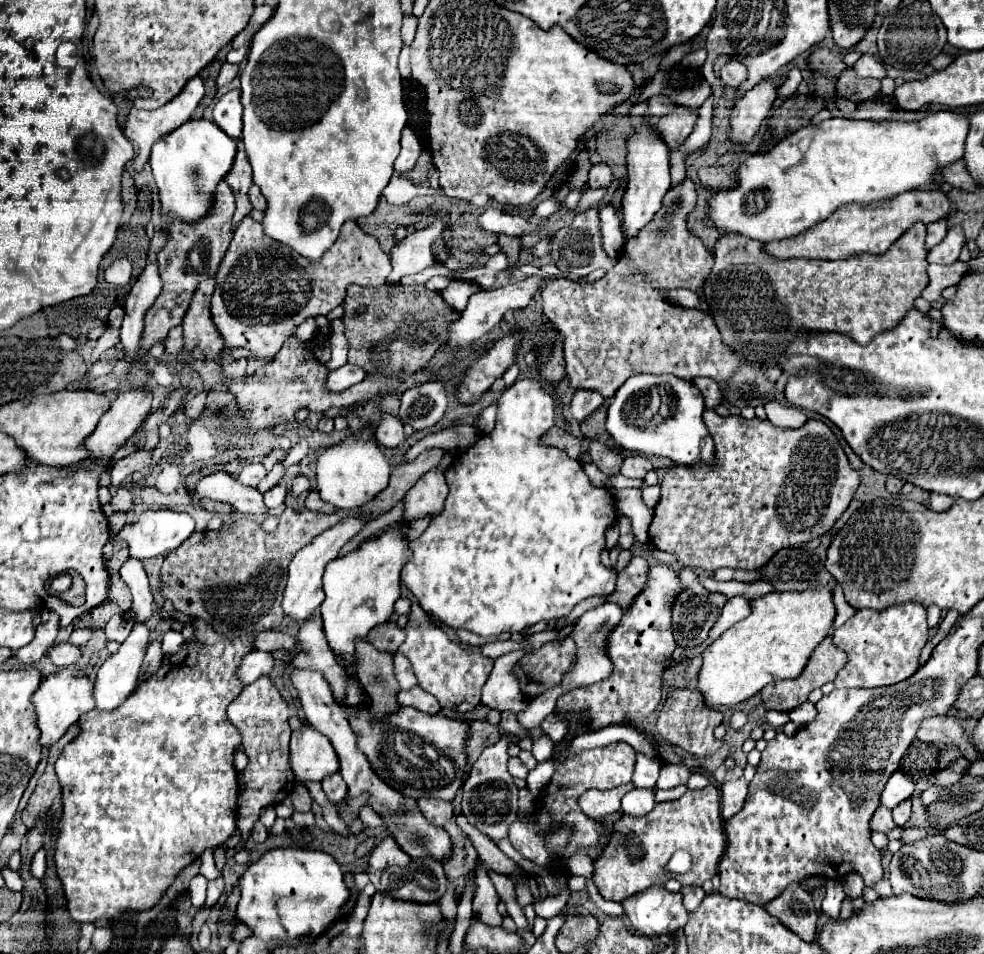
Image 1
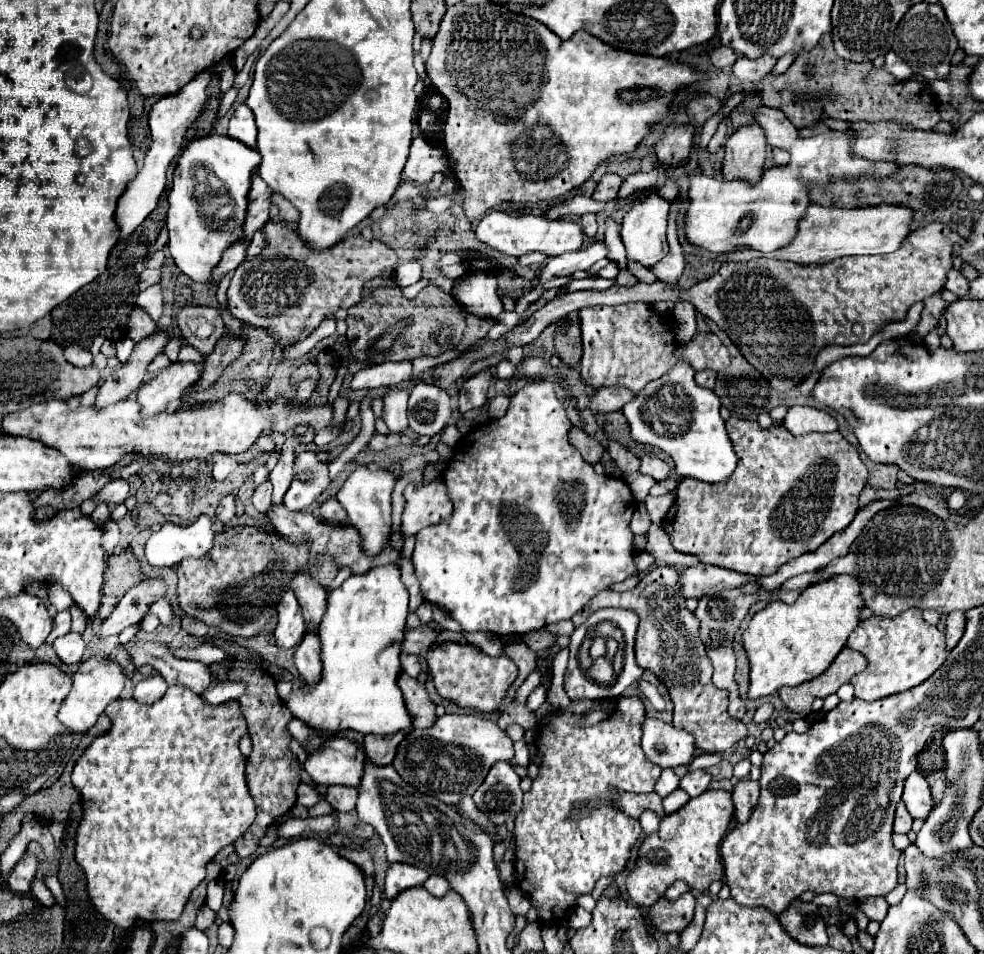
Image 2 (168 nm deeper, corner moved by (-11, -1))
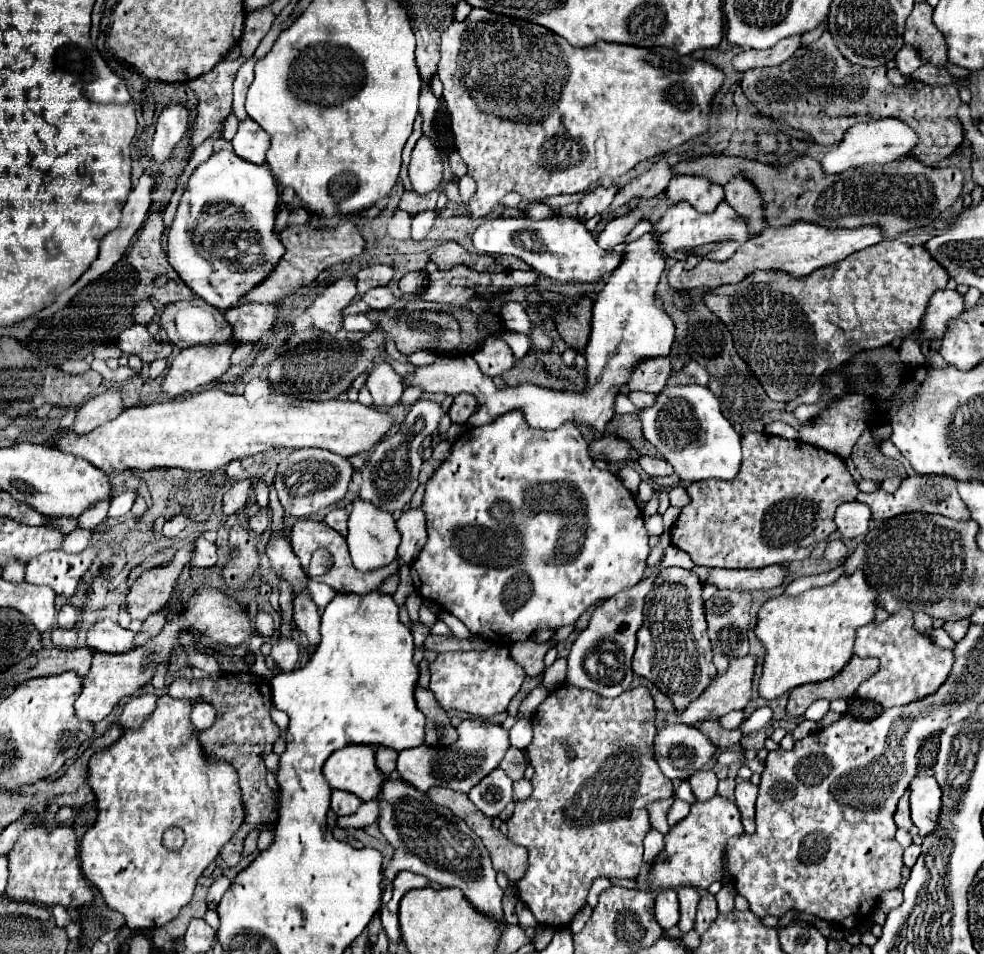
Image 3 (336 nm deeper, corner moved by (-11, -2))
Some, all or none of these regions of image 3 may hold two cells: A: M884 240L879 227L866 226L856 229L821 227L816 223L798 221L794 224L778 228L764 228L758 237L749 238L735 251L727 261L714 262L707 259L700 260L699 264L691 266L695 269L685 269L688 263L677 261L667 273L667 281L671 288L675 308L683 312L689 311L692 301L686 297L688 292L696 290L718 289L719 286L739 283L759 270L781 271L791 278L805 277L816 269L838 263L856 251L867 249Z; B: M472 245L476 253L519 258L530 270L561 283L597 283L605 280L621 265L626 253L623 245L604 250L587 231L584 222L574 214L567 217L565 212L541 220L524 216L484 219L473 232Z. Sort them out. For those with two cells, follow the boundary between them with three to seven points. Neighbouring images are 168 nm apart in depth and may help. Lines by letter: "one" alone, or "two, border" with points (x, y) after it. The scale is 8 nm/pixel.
A: one
B: one

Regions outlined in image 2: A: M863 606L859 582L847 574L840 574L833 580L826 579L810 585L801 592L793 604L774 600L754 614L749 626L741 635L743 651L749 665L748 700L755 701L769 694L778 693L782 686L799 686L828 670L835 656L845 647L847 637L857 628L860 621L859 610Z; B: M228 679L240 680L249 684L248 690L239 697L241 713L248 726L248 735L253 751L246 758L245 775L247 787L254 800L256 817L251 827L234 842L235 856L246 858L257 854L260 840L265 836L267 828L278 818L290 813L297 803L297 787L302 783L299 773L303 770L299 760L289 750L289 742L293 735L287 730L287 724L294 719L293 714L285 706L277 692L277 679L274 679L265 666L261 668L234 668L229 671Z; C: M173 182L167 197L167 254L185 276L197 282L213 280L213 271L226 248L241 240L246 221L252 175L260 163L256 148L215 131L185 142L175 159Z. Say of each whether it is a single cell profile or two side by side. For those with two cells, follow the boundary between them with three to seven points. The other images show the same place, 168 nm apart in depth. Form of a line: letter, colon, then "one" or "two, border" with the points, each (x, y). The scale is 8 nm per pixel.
A: one
B: one
C: one

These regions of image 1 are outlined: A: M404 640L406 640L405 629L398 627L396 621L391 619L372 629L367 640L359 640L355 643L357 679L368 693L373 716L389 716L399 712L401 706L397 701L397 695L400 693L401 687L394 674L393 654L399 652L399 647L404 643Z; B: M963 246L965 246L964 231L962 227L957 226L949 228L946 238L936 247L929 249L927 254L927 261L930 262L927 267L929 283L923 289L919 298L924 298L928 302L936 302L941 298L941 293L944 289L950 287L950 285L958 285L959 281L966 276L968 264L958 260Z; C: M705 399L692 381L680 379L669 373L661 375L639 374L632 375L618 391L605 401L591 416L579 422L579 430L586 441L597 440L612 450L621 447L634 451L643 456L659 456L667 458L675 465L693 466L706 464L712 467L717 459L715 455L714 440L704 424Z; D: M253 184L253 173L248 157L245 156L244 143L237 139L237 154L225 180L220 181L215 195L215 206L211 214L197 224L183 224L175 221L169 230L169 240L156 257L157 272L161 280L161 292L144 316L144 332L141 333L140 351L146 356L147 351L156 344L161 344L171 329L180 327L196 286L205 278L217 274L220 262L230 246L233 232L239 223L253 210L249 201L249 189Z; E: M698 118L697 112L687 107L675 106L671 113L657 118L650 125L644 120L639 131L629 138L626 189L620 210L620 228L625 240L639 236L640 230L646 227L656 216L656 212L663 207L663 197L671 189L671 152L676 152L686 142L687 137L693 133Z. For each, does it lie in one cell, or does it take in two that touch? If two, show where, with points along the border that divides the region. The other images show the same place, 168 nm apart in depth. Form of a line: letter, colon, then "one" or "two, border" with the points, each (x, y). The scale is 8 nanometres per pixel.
A: two, border (366, 640), (373, 643), (380, 650), (389, 651), (392, 654)
B: two, border (957, 260), (951, 264), (930, 263)
C: two, border (608, 401), (605, 428), (618, 446)
D: two, border (225, 180), (232, 191), (234, 199), (234, 208), (230, 221), (232, 232)
E: two, border (654, 123), (654, 131), (671, 151)

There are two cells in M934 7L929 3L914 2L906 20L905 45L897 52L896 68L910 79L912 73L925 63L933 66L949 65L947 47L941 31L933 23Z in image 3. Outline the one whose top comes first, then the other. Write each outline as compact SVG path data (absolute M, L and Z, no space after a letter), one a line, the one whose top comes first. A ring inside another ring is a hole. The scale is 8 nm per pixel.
M914 2L903 34L905 45L916 47L921 53L924 64L947 66L949 65L947 47L941 31L933 23L933 12L934 7L929 3Z
M904 45L904 47L897 52L894 61L897 63L896 68L909 79L916 69L924 65L921 53L916 47L910 47L909 45Z

